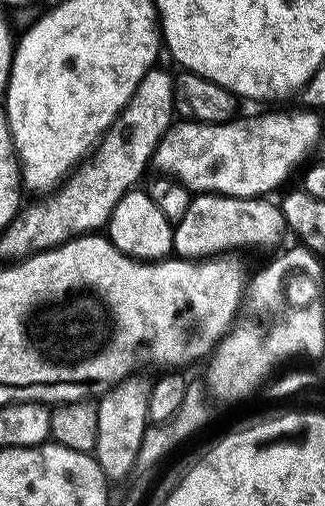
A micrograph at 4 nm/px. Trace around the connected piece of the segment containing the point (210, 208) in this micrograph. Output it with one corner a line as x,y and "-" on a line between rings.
218,193
193,196
190,208
172,230
172,247
180,259
216,259
235,249
272,249
289,232
279,204
254,197
226,197

